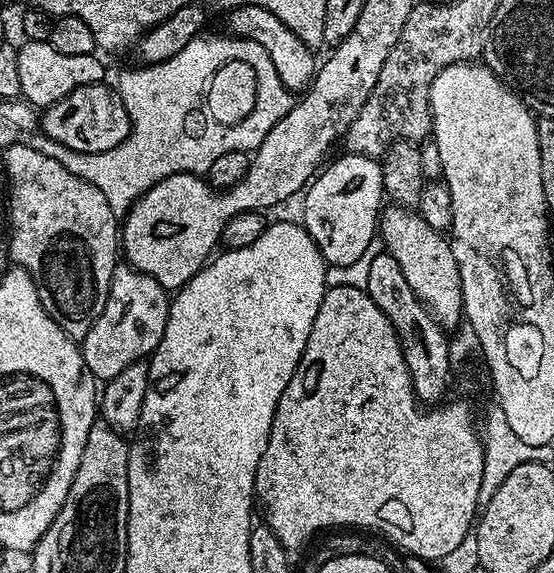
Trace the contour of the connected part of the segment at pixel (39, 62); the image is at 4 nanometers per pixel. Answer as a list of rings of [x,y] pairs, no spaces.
[[[27,40],[23,42],[23,45],[20,43],[17,48],[17,71],[21,81],[19,96],[36,109],[45,110],[53,102],[65,98],[65,94],[69,94],[81,86],[98,84],[104,79],[104,76],[103,64],[97,57],[98,55],[95,54],[61,54],[61,50],[53,47],[50,40]]]

